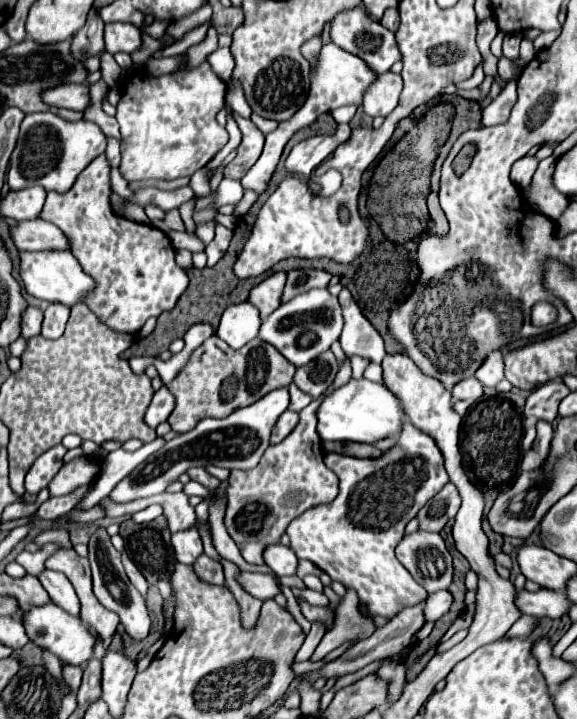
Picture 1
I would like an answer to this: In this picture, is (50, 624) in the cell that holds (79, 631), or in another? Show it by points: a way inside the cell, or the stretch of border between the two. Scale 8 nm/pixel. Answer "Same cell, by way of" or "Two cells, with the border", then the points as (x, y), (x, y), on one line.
Same cell, by way of (65, 626)

